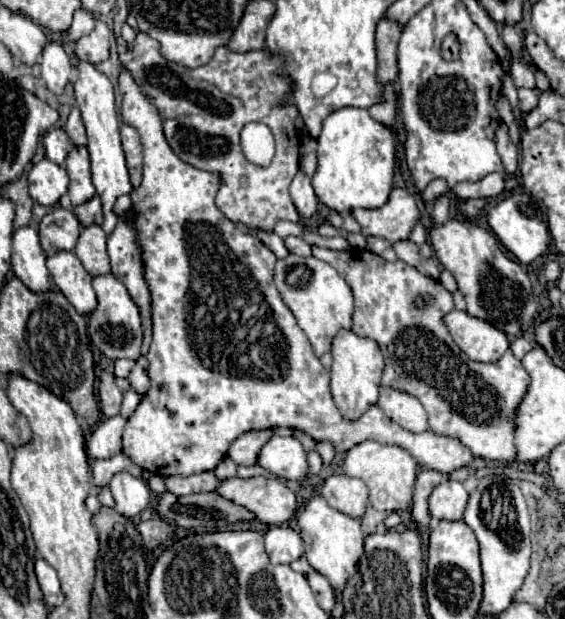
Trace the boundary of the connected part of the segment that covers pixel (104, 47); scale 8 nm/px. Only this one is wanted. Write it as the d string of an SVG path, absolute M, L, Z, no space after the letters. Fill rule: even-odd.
M98 20L96 28L92 30L92 34L82 36L76 42L74 52L76 52L78 60L86 60L86 62L92 62L92 64L98 64L98 62L108 60L110 36L112 36L112 30L104 22Z

